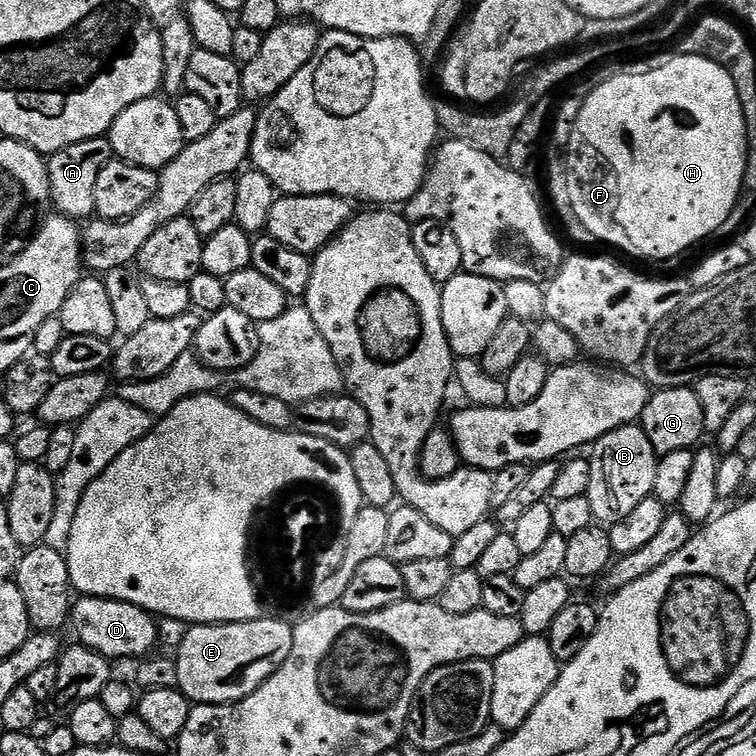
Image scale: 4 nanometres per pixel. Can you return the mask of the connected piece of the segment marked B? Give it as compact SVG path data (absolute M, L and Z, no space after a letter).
M639 423L615 428L610 434L601 436L591 445L590 452L588 501L593 517L601 525L611 526L626 518L626 514L630 514L638 502L652 495L658 457L654 446L650 446L650 438L646 438Z

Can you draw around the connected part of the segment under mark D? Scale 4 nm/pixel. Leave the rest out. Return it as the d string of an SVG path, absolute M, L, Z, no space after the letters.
M80 596L73 603L70 617L70 628L76 631L75 639L84 647L102 654L113 662L136 659L139 661L147 657L153 651L151 648L155 646L156 639L160 636L160 628L156 624L159 624L157 617L152 613L130 602L101 596Z

